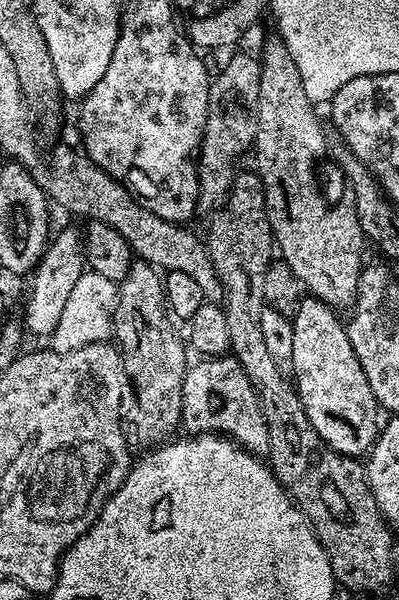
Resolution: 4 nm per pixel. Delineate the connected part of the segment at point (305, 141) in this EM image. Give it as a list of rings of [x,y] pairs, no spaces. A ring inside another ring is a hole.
[[[272,37],[264,43],[264,52],[259,52],[260,80],[258,81],[258,113],[256,114],[256,164],[254,170],[264,186],[264,207],[268,210],[268,220],[272,226],[275,246],[279,258],[300,278],[303,290],[321,299],[327,307],[333,309],[351,308],[356,301],[360,272],[366,266],[364,247],[366,240],[362,225],[358,225],[355,206],[345,201],[337,207],[331,207],[324,200],[320,187],[316,184],[316,166],[320,158],[325,158],[329,150],[329,140],[324,140],[324,127],[316,116],[317,108],[302,85],[298,65],[290,57],[290,49],[280,38]]]

